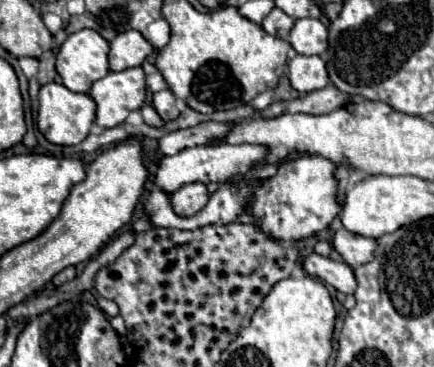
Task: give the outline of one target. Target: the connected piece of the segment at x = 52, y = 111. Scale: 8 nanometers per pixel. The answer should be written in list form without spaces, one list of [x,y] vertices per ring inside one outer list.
[[[47,83],[39,89],[39,115],[37,125],[47,141],[55,145],[77,145],[87,135],[95,121],[95,101],[85,93],[69,91],[65,85]]]

